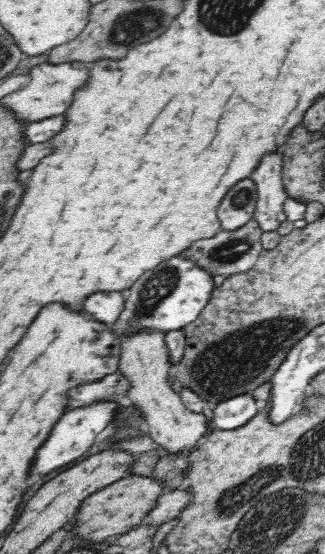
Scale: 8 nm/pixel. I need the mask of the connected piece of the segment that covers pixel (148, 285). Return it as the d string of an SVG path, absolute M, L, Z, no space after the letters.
M185 251L178 252L171 258L158 262L125 292L125 308L119 319L113 323L113 331L118 338L123 338L123 331L143 327L159 329L163 332L184 328L193 322L211 300L216 286L213 273L197 265L191 257L185 257Z

